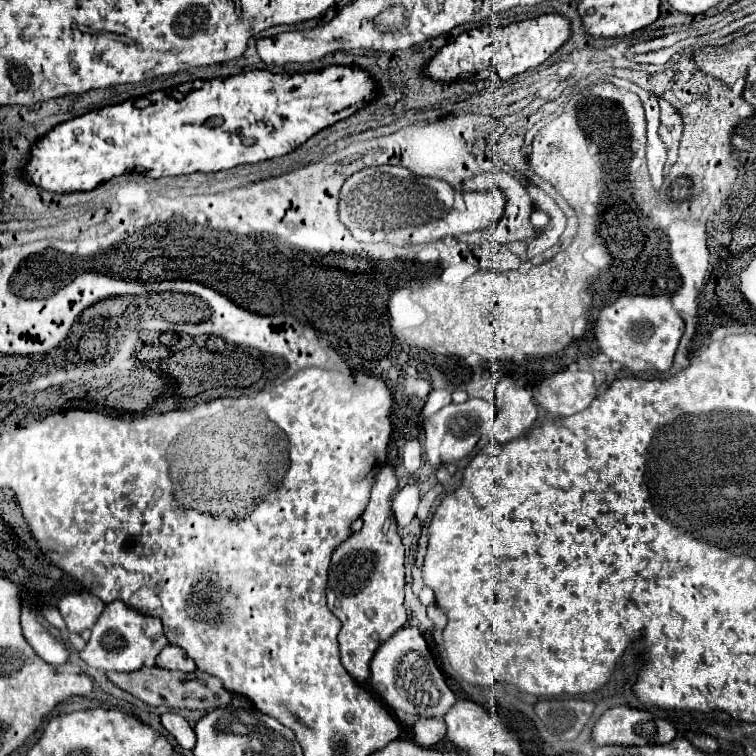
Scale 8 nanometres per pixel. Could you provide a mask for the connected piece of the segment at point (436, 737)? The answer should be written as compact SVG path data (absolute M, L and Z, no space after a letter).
M419 718L413 724L413 732L415 732L415 740L417 744L425 746L425 748L433 748L439 740L445 738L445 720L443 718Z

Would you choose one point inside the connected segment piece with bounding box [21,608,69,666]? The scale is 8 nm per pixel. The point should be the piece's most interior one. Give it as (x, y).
(44, 643)

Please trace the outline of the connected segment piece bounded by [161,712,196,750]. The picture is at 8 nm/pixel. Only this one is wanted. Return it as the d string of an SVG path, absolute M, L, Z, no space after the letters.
M168 712L161 716L161 723L169 734L175 736L175 740L179 742L181 748L185 750L193 750L196 744L196 736L194 729L189 723L179 714Z

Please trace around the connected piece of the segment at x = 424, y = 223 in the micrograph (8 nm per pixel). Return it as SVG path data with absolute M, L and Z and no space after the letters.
M401 166L365 168L343 184L339 216L359 242L391 242L395 246L425 244L445 236L457 238L465 232L487 230L503 216L505 196L501 188L463 194L463 210L445 204L453 198L447 190L447 184L437 178L421 178Z

